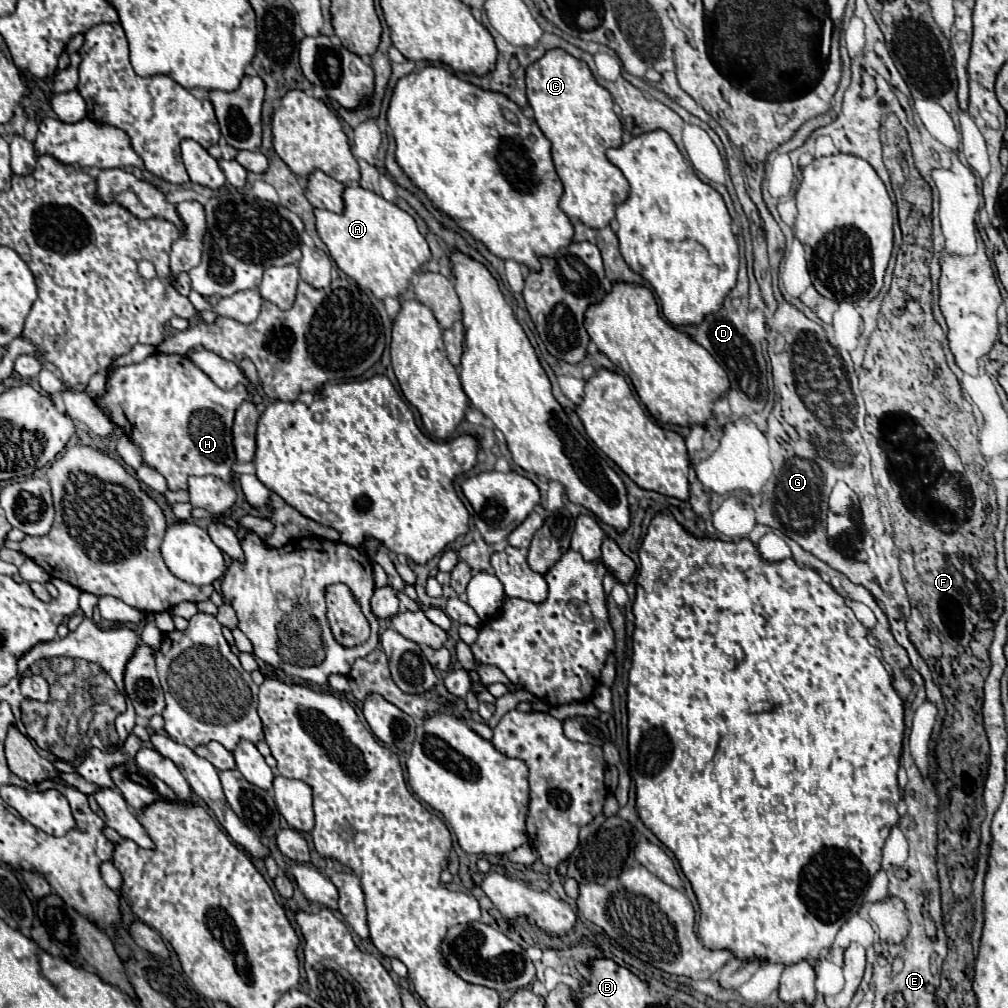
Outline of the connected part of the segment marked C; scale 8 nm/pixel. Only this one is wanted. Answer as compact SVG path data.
M551 49L539 61L531 63L525 71L525 81L527 81L527 99L531 101L531 107L535 111L535 121L543 131L543 135L551 141L553 163L565 187L559 207L569 217L575 217L589 227L599 229L609 225L609 221L615 217L615 205L625 201L625 197L629 195L627 179L623 179L623 173L605 155L609 147L621 145L621 135L623 135L621 121L613 111L611 93L595 81L587 63L583 63L581 59L575 59L563 49Z

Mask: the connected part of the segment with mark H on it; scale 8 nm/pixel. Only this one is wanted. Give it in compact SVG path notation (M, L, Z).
M153 353L141 363L117 367L111 373L101 409L111 411L113 423L143 449L143 461L161 471L169 489L175 491L187 489L189 475L215 475L231 481L233 415L245 399L249 393L243 385L231 391L219 389L185 355Z

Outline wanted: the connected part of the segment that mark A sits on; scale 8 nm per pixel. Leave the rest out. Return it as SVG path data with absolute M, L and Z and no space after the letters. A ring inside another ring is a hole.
M359 185L345 187L343 203L343 213L315 209L317 233L327 245L329 255L341 271L345 271L359 287L369 289L377 299L401 295L407 289L411 275L431 257L429 245L419 233L415 219L395 203L385 201L381 195Z

